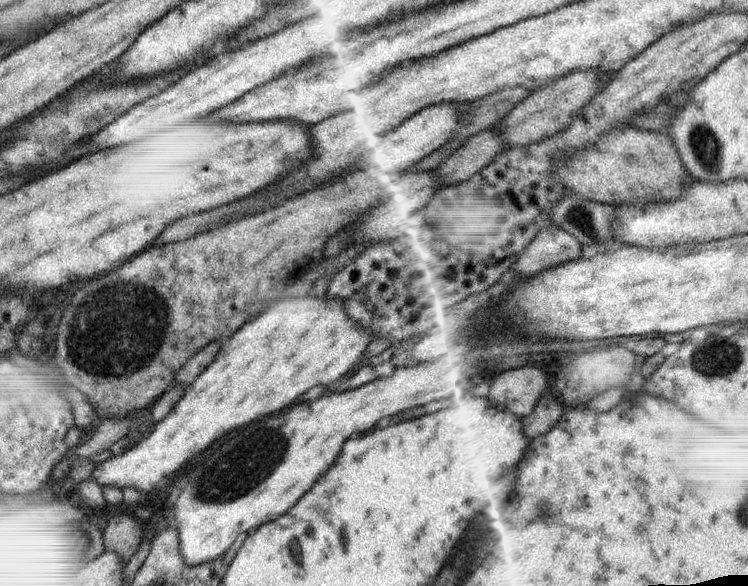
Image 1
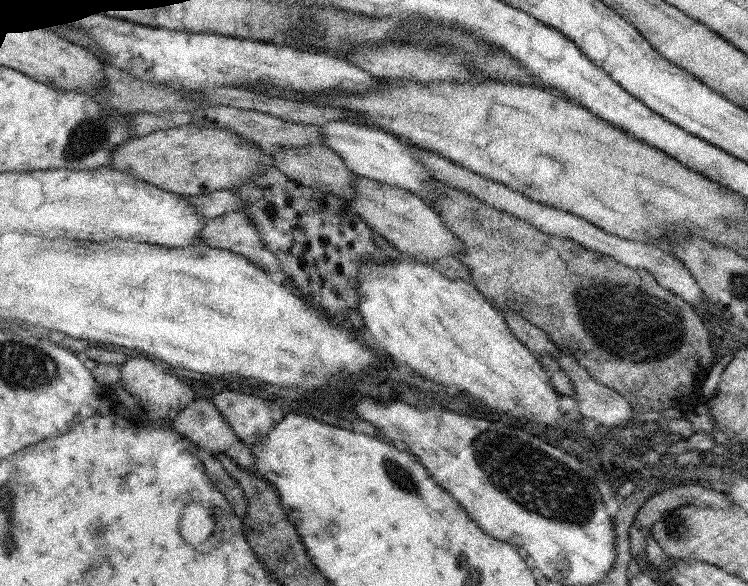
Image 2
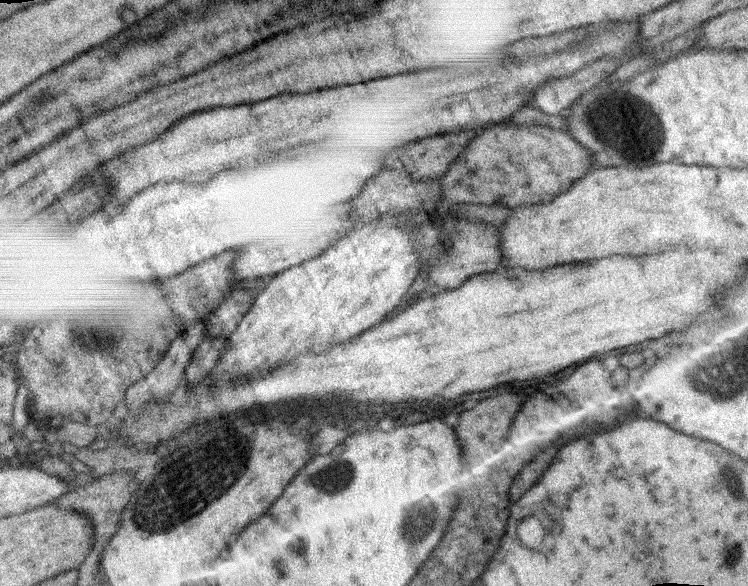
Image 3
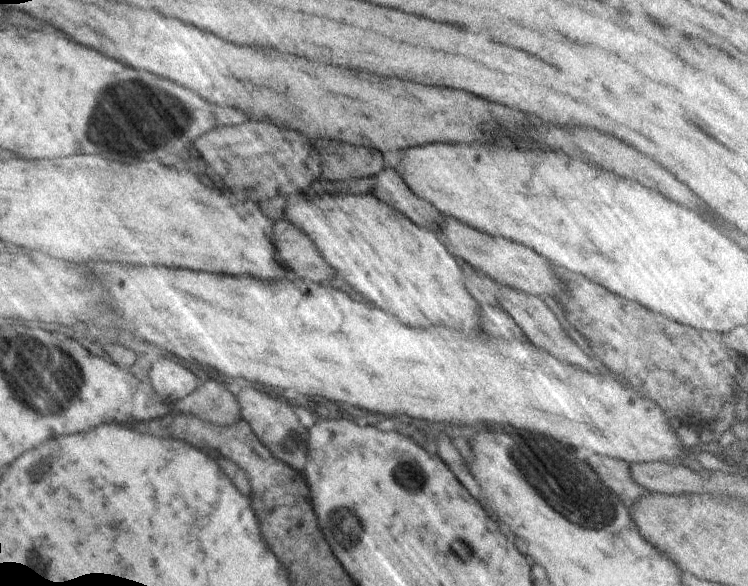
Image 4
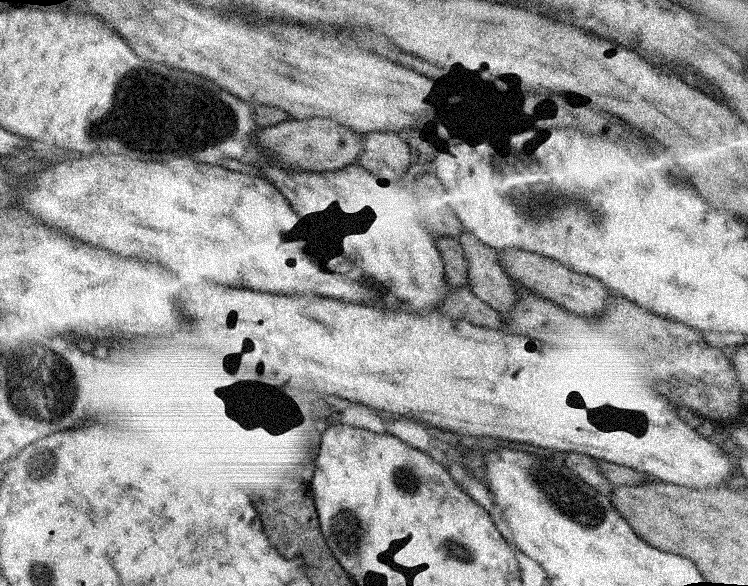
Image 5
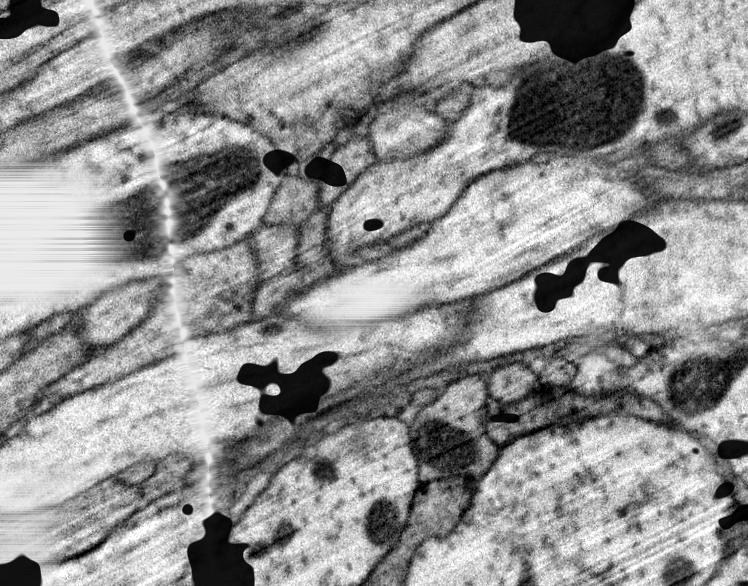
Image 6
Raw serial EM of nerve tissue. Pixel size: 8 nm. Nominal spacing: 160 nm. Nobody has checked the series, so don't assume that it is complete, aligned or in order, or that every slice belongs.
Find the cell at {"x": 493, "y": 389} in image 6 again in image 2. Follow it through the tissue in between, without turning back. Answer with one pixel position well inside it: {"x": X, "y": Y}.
{"x": 200, "y": 421}

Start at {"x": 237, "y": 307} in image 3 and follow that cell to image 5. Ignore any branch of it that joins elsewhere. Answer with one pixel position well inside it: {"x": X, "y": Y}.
{"x": 455, "y": 266}

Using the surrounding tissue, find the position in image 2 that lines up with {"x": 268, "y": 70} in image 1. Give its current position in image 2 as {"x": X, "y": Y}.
{"x": 493, "y": 44}

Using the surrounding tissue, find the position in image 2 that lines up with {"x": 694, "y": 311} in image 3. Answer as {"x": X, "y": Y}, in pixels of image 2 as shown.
{"x": 51, "y": 303}

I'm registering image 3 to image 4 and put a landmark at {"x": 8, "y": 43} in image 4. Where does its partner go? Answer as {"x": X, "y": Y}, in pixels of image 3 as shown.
{"x": 733, "y": 46}

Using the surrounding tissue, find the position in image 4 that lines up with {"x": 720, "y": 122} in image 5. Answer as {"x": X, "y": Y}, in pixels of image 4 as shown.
{"x": 711, "y": 123}

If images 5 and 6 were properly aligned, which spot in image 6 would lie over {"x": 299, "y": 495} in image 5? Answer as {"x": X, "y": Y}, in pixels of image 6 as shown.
{"x": 443, "y": 483}

